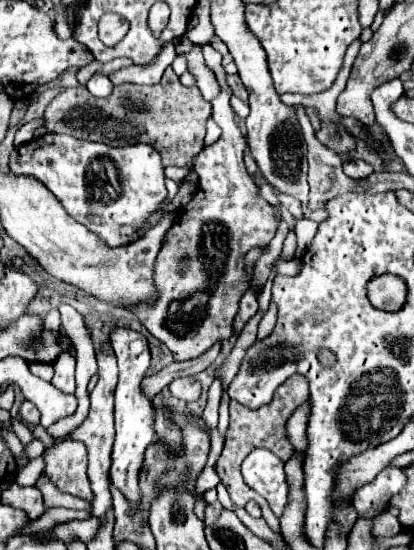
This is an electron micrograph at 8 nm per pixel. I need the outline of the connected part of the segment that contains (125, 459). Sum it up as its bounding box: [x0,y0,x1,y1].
[110,327,154,501]

